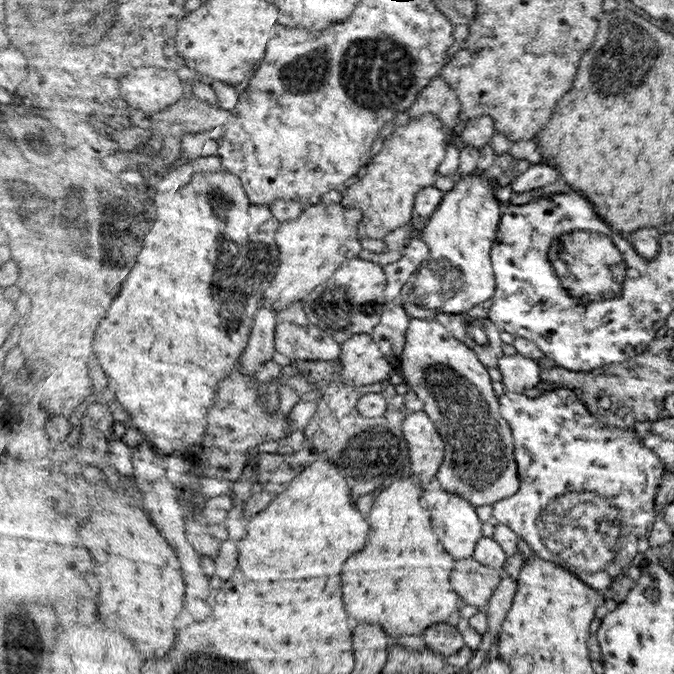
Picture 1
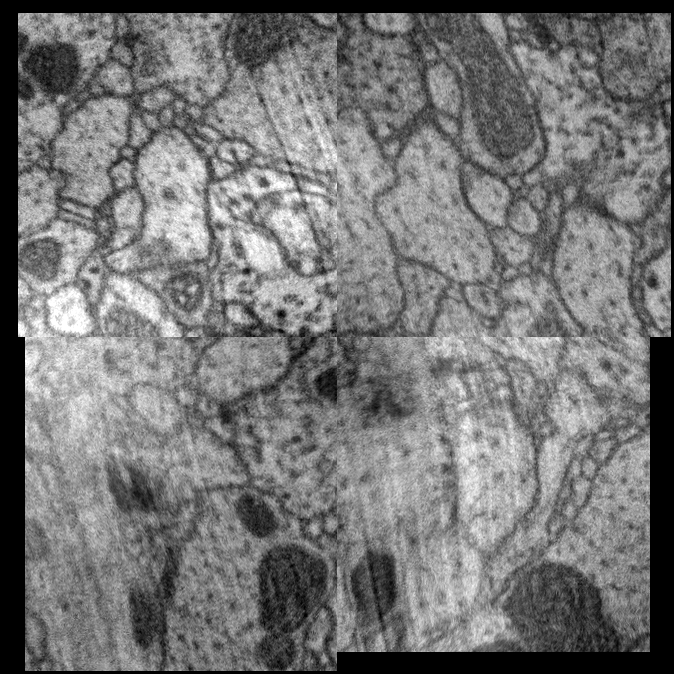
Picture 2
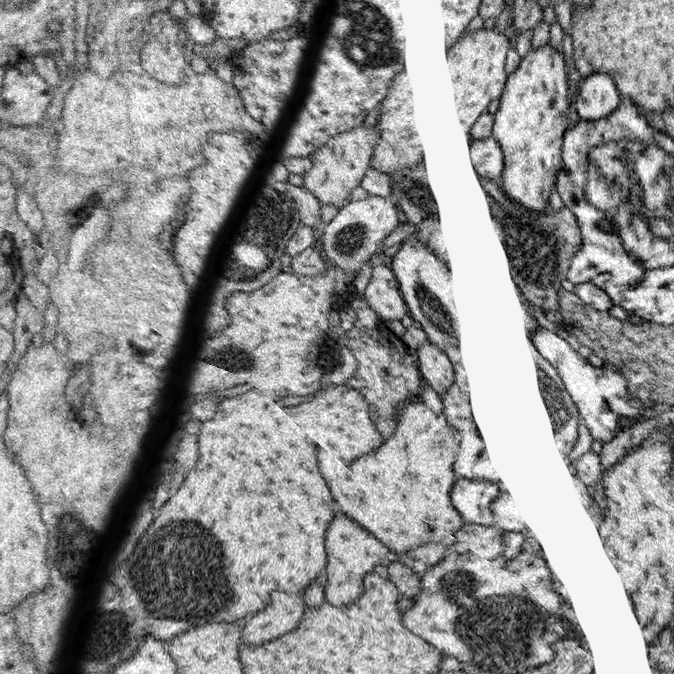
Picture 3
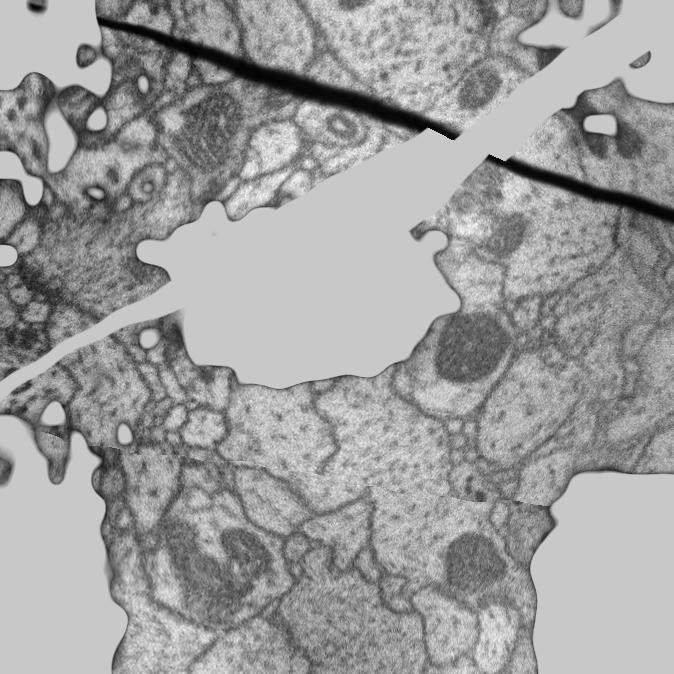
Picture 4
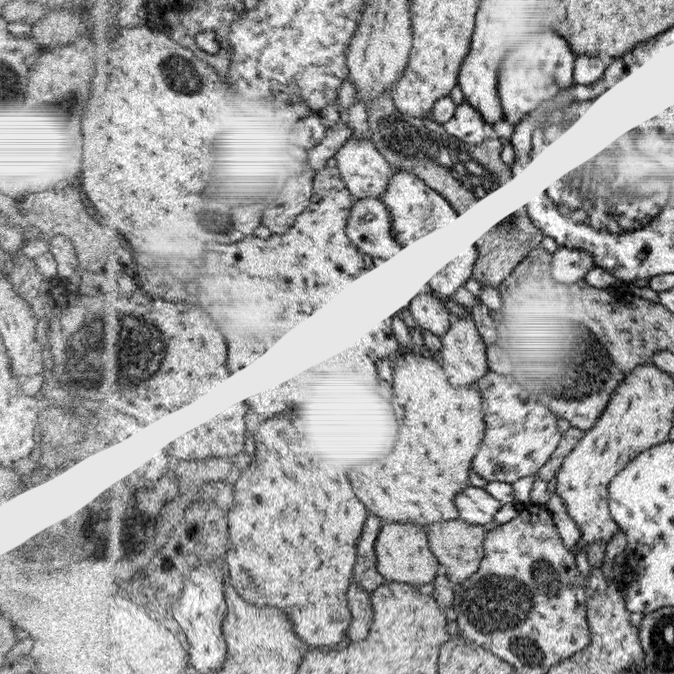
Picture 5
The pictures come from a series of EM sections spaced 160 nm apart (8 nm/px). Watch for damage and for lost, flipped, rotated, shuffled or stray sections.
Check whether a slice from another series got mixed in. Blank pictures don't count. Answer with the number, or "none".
none

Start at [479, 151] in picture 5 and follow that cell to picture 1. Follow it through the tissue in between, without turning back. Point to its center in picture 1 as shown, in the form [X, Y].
[473, 328]

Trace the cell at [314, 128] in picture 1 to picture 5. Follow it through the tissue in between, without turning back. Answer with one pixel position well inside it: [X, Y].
[291, 47]

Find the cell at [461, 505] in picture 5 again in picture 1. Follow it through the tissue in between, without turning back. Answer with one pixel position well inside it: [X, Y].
[455, 522]

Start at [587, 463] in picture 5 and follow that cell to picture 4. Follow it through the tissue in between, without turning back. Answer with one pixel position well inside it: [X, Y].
[112, 390]

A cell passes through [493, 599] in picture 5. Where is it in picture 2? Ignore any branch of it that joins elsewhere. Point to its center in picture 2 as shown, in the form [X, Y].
[539, 330]

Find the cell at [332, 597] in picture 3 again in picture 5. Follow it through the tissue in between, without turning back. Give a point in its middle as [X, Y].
[403, 557]

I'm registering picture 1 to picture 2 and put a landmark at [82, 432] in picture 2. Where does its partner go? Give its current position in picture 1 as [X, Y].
[54, 110]

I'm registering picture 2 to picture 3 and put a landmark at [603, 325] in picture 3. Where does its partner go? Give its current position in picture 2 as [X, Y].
[559, 18]

